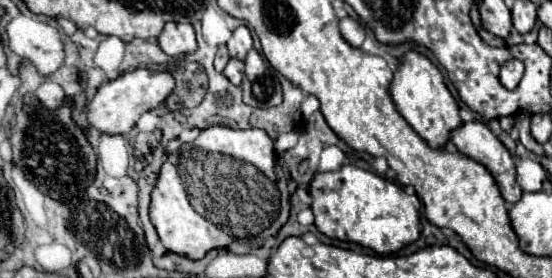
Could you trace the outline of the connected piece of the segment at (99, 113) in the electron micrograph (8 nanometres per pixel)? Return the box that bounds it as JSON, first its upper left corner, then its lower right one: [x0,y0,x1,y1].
[87,69,175,133]

